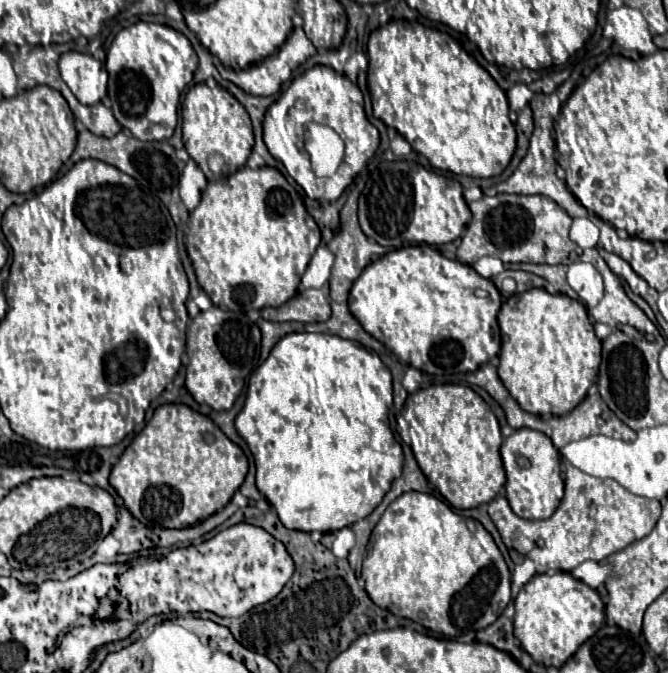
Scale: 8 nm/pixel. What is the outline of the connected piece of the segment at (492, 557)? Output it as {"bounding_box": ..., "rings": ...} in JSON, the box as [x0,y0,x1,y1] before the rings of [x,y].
{"bounding_box":[361,492,511,636],"rings":[[[421,492],[401,494],[387,506],[371,534],[361,576],[369,598],[377,606],[445,636],[477,632],[493,624],[511,600],[511,572],[491,534],[477,520],[469,522],[455,514],[443,500]]]}

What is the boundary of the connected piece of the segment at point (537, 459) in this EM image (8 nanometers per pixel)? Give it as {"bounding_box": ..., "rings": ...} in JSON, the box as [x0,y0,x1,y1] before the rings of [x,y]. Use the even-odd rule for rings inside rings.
{"bounding_box":[501,428,563,520],"rings":[[[519,428],[515,434],[507,436],[501,446],[501,458],[503,466],[507,472],[507,482],[505,482],[505,496],[513,508],[513,512],[521,518],[529,520],[543,520],[549,518],[561,498],[563,498],[563,480],[561,480],[561,456],[559,450],[553,446],[553,442],[537,430],[531,428]],[[523,456],[529,460],[529,466],[519,466],[517,458]]]}

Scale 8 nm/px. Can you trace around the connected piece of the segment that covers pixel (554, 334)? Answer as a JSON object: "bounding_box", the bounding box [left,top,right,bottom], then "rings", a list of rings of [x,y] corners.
{"bounding_box":[499,288,601,416],"rings":[[[533,288],[515,298],[509,298],[499,310],[501,328],[501,352],[499,352],[499,378],[519,406],[531,414],[563,416],[571,412],[587,394],[589,386],[597,378],[601,364],[601,340],[593,332],[593,324],[581,302],[563,296],[549,294],[543,288]]]}

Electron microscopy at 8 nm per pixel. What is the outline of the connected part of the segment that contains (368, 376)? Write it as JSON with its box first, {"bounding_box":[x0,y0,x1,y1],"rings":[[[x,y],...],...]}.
{"bounding_box":[235,332,403,534],"rings":[[[303,332],[303,334],[287,334],[275,344],[269,358],[249,378],[245,406],[239,412],[239,416],[235,418],[235,426],[237,426],[237,432],[241,434],[241,438],[247,442],[249,450],[253,452],[255,466],[257,466],[257,488],[261,490],[261,494],[265,494],[265,498],[277,510],[279,520],[283,522],[283,526],[293,528],[293,530],[303,530],[303,532],[319,530],[319,532],[325,534],[325,532],[341,530],[343,526],[351,526],[353,522],[369,516],[375,510],[375,506],[383,500],[383,496],[391,488],[391,482],[395,478],[399,478],[401,466],[403,466],[401,444],[395,440],[395,436],[393,436],[388,424],[388,414],[392,404],[392,375],[375,352],[365,350],[363,346],[359,346],[359,344],[355,344],[351,340],[339,338],[339,336],[307,334],[307,332]]]}

